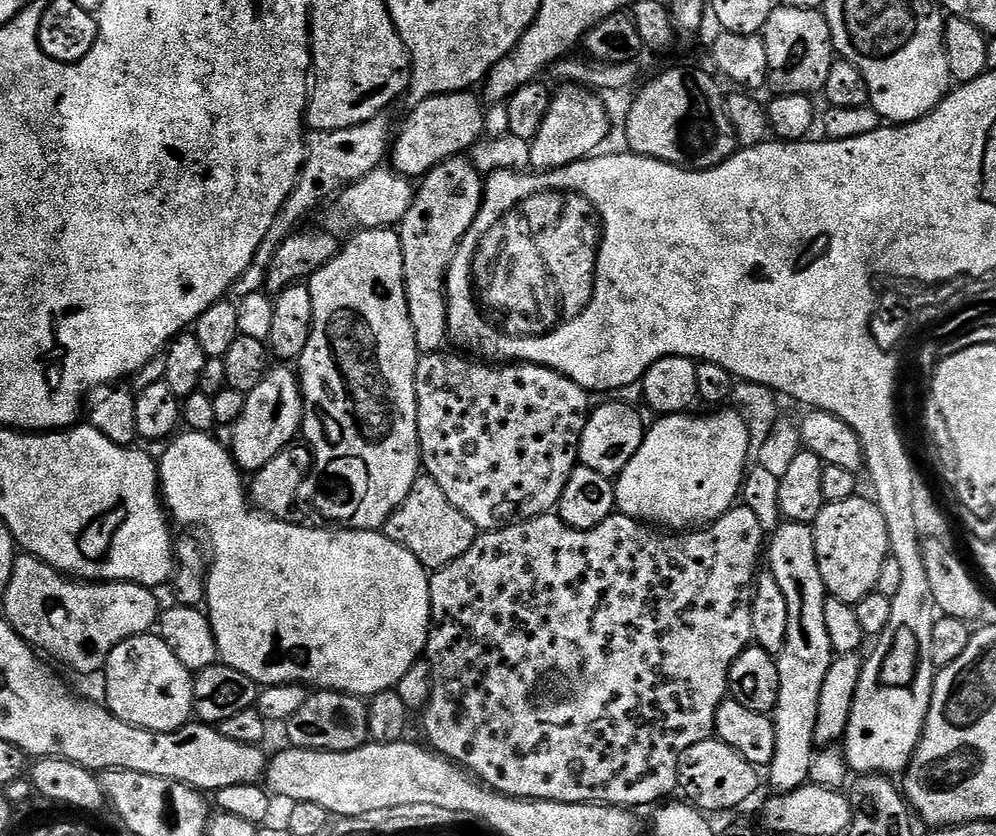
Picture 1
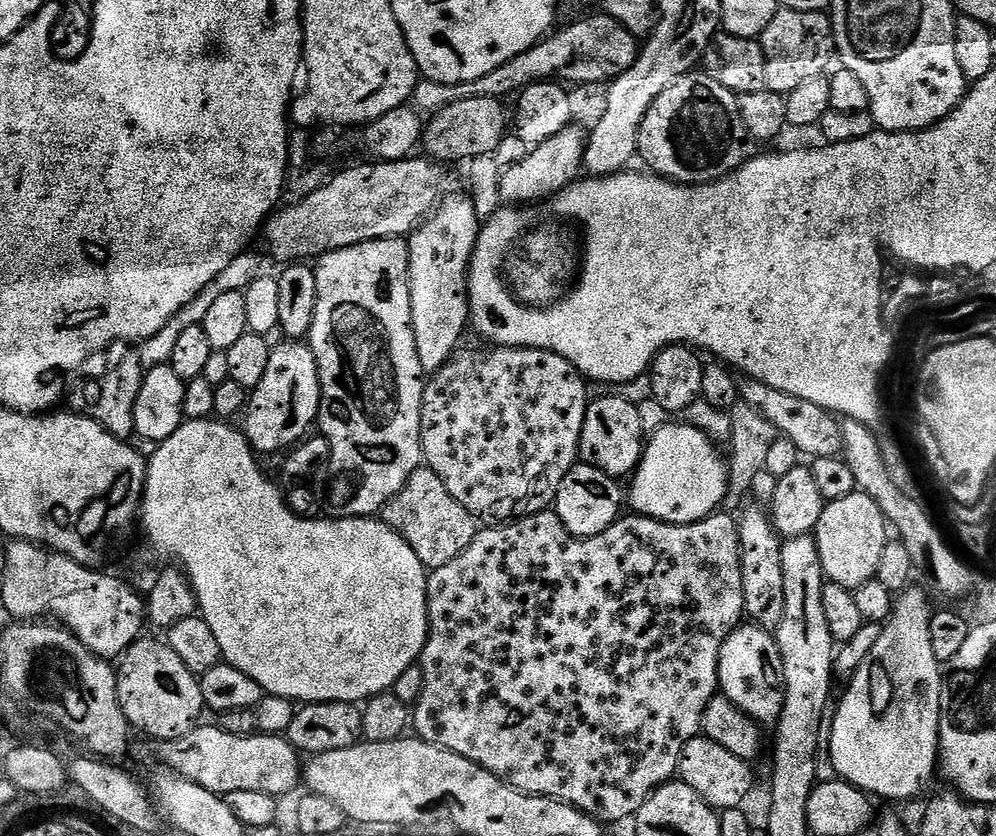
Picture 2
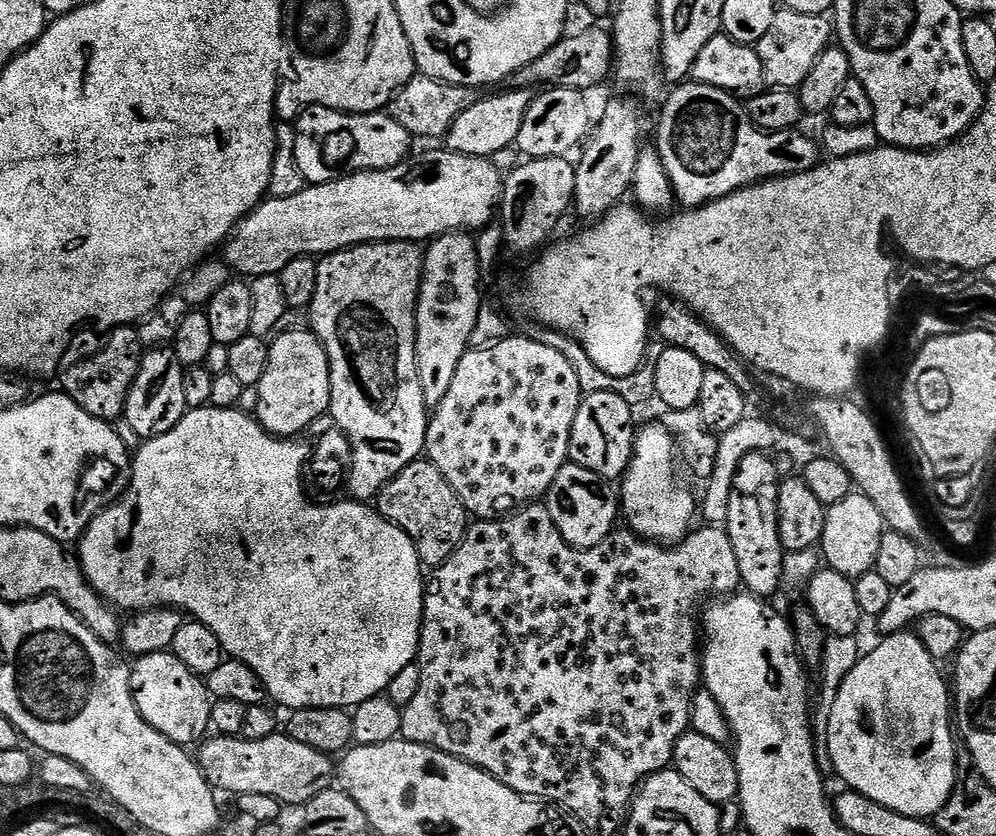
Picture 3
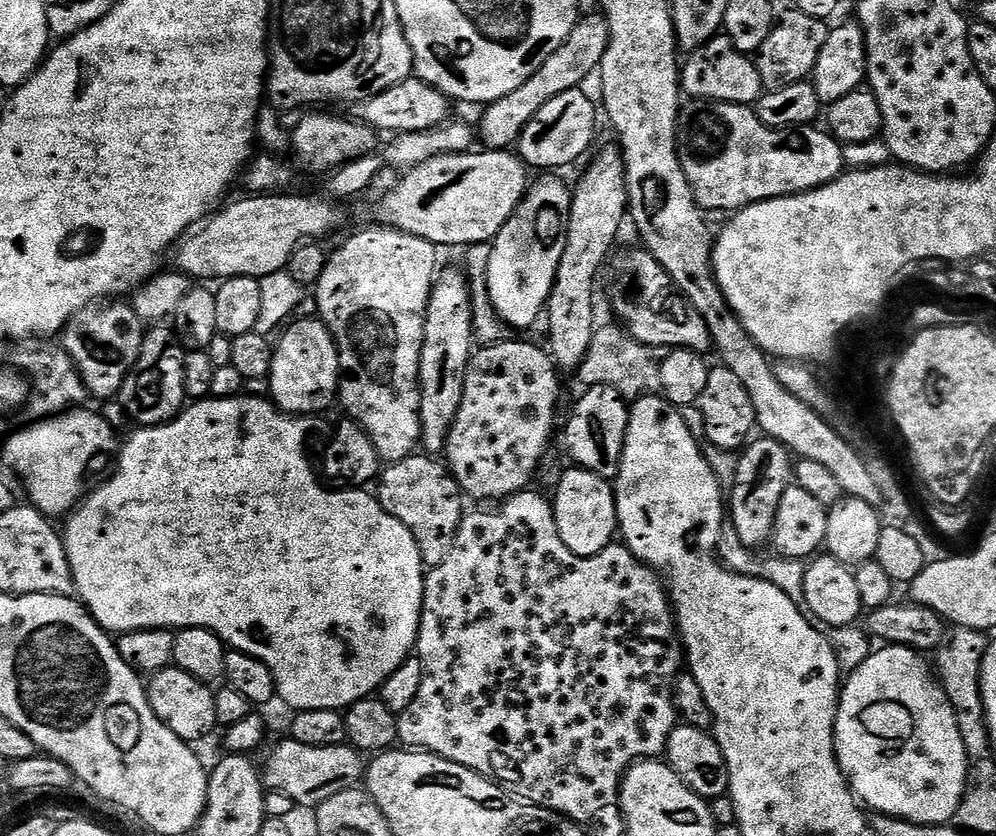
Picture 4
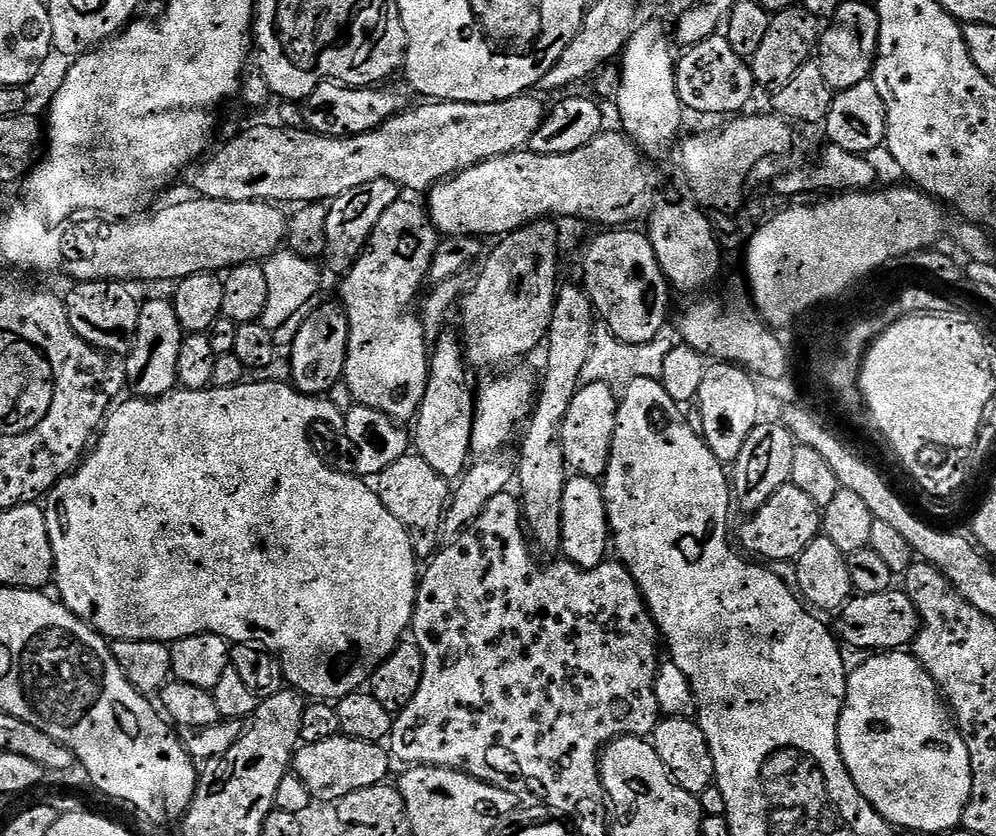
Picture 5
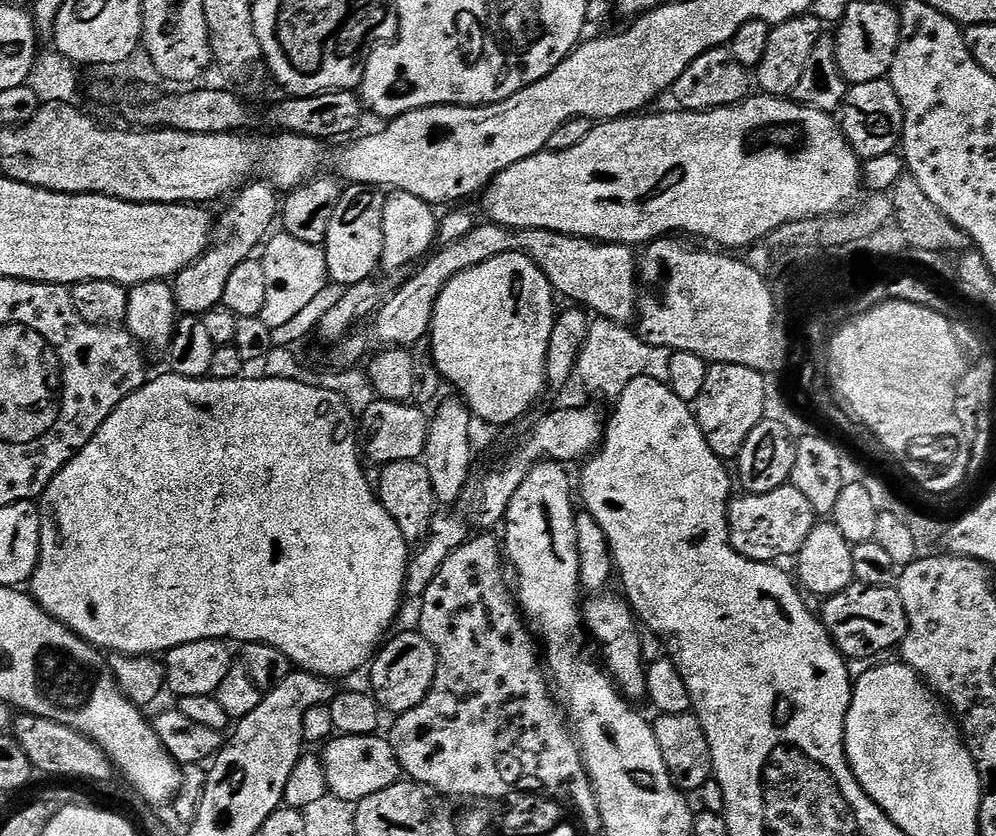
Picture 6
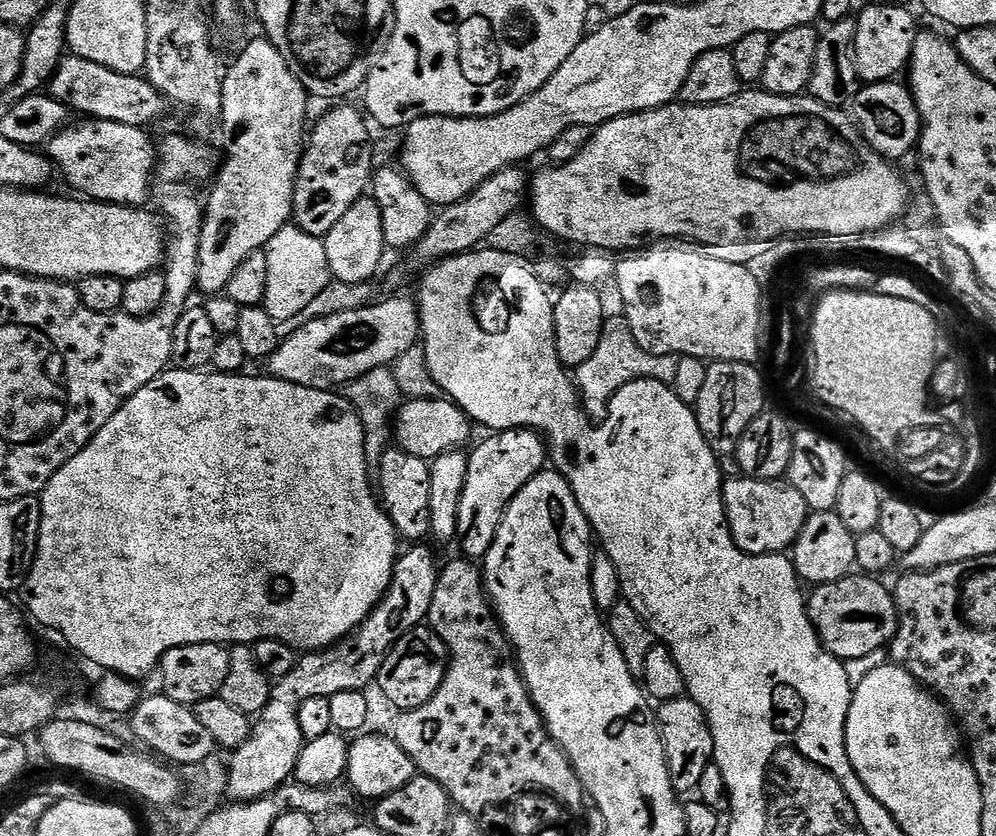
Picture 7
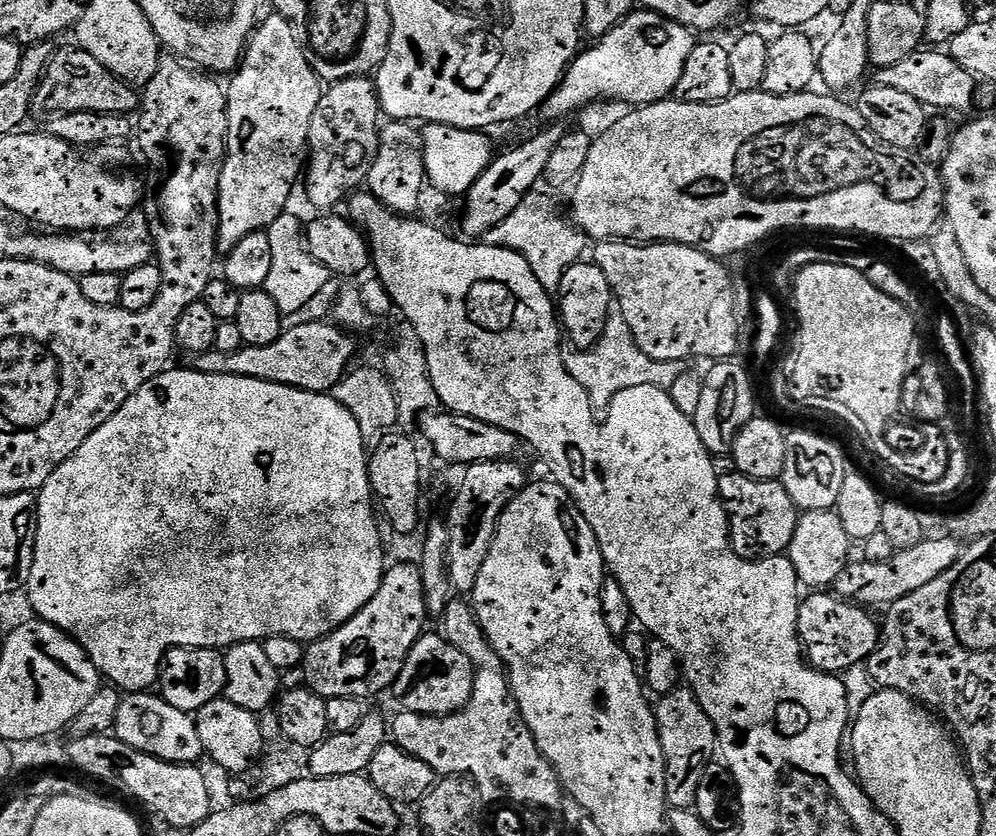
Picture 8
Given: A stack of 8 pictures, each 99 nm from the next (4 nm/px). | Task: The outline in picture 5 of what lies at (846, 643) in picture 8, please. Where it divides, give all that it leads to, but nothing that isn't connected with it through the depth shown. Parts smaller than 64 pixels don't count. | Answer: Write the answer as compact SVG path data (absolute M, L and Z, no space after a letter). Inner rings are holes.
M889 590L882 594L856 594L840 609L838 636L852 648L869 648L872 654L904 650L915 641L920 632L920 615L903 590Z

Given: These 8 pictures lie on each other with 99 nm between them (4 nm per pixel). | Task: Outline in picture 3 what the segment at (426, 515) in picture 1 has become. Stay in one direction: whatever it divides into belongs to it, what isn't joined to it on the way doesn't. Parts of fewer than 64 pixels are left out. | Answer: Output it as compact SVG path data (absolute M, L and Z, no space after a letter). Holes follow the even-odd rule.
M426 458L410 462L396 477L380 491L374 507L381 516L398 526L414 542L418 558L425 569L438 567L452 557L454 550L468 533L470 517L464 504L454 494L454 486L446 482L442 470Z

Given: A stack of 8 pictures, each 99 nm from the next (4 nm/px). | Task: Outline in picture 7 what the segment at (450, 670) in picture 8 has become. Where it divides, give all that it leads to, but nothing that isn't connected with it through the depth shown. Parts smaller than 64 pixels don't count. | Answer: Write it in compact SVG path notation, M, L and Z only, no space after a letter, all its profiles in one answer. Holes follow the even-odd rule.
M427 626L410 630L390 650L386 662L382 662L382 670L378 677L378 689L396 707L396 710L409 712L421 708L434 694L448 674L450 657L448 648L438 638L438 634Z

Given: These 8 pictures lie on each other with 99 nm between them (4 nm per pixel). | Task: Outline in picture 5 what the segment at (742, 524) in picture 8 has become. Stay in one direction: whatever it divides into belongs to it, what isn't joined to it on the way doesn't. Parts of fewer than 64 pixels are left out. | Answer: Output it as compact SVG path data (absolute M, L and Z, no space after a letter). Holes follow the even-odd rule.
M791 482L783 484L757 512L751 513L745 520L748 521L740 528L739 547L745 553L753 552L756 555L753 557L764 562L795 561L802 554L802 550L806 550L806 546L810 546L810 542L814 542L822 532L821 508Z

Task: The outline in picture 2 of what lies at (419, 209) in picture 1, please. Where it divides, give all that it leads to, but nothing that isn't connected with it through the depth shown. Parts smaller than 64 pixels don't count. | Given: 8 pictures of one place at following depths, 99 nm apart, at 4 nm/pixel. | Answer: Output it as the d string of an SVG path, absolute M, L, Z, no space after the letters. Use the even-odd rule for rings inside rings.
M448 194L436 205L435 212L407 237L408 285L414 342L418 346L418 362L425 373L439 373L456 355L461 347L460 339L464 336L464 327L469 327L468 267L481 227L482 220L476 216L471 197L466 194Z

